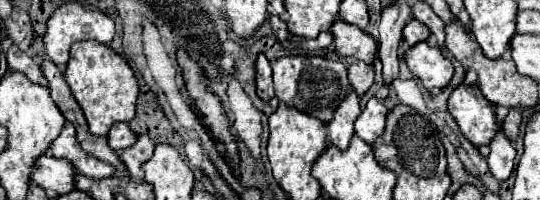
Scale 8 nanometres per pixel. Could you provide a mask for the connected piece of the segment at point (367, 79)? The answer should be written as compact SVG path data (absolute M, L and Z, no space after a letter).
M355 61L355 63L349 65L349 83L359 97L363 97L365 91L371 87L373 77L375 77L373 65L367 65L367 63L361 63L361 61Z

